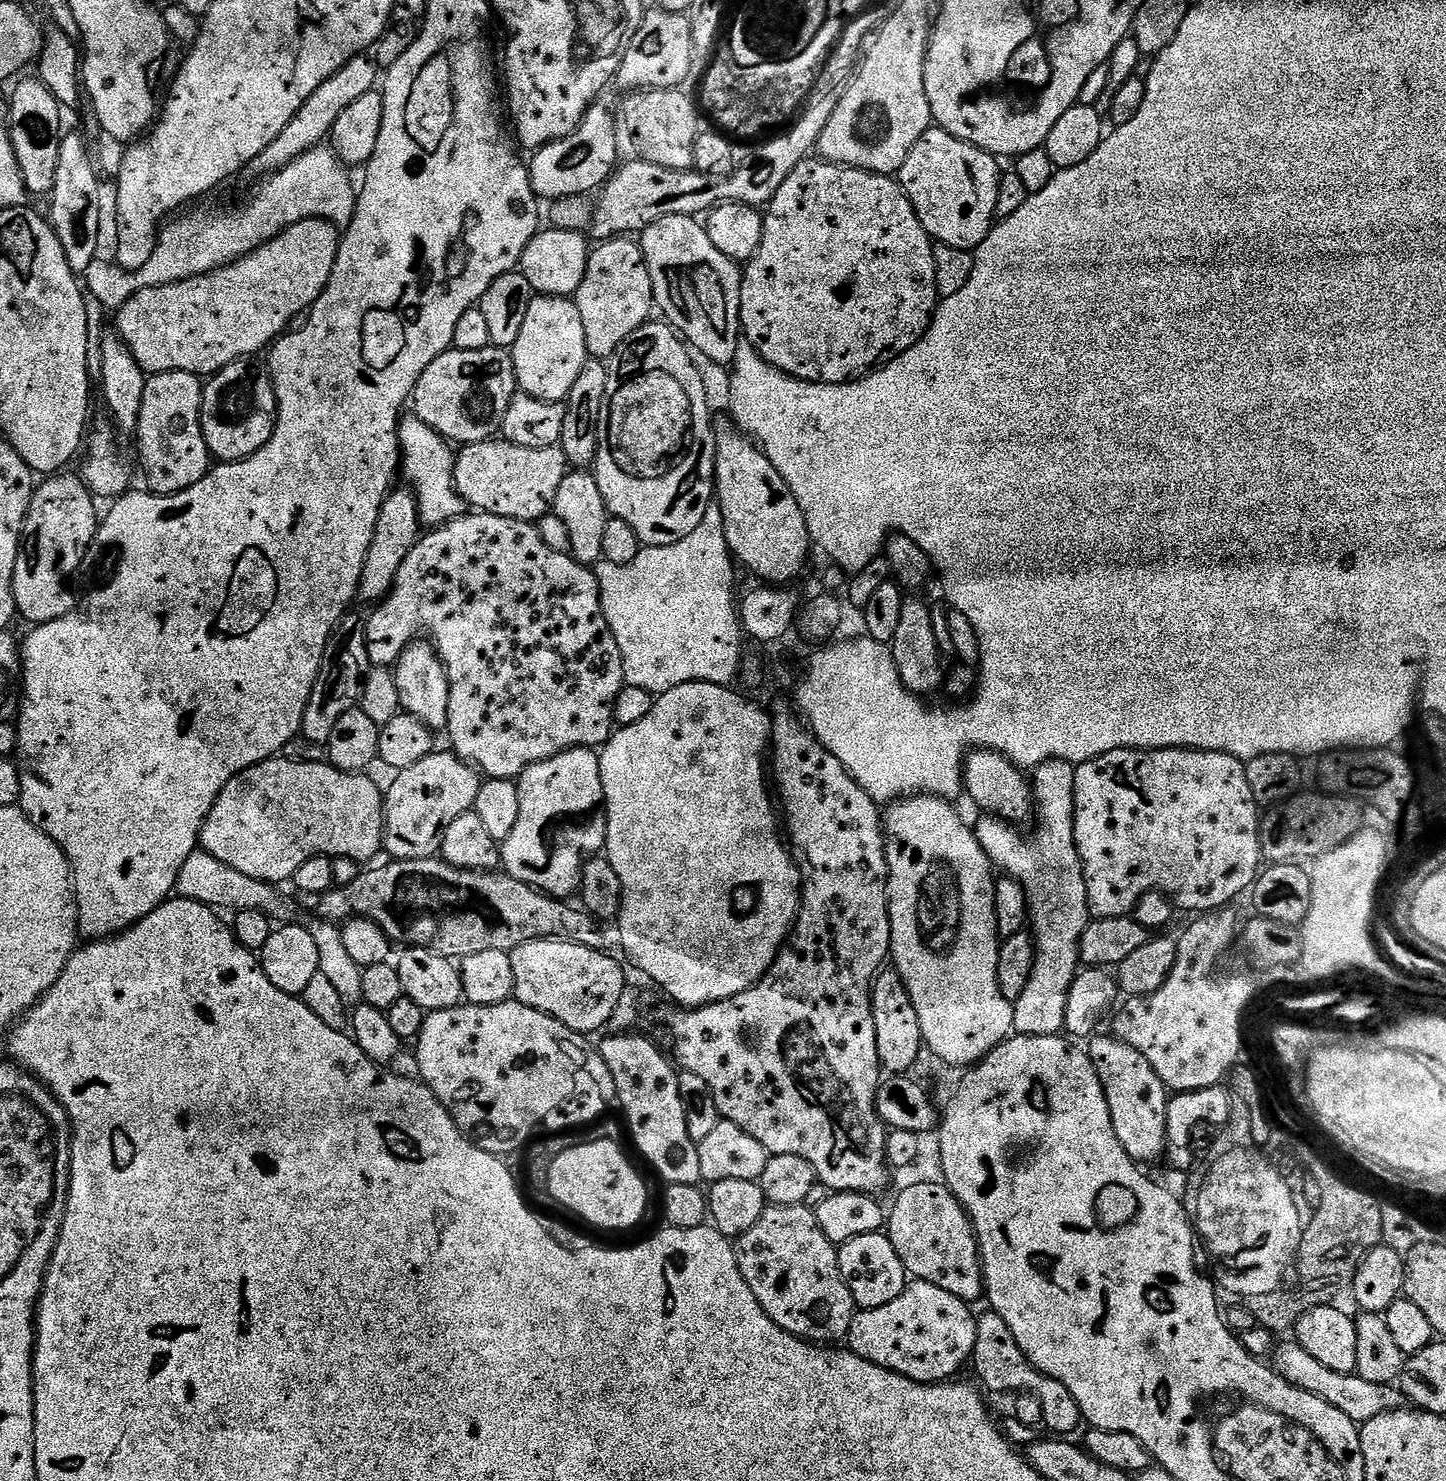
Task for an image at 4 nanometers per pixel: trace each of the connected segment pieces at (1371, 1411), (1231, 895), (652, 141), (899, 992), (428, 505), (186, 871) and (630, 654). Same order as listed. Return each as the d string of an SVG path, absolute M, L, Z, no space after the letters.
M1295 1342L1281 1343L1275 1349L1274 1367L1282 1378L1286 1378L1286 1382L1322 1398L1322 1402L1330 1402L1330 1406L1342 1410L1342 1414L1346 1414L1346 1418L1353 1420L1357 1426L1370 1422L1370 1418L1378 1418L1378 1414L1397 1412L1406 1404L1404 1393L1395 1383L1376 1385L1357 1374L1330 1370L1330 1366L1322 1366L1318 1358L1306 1354L1306 1350Z
M1123 748L1122 750L1110 750L1110 754L1102 754L1093 760L1087 760L1085 764L1076 765L1076 773L1074 774L1074 838L1076 839L1076 849L1080 855L1082 862L1082 870L1086 878L1086 894L1088 895L1088 910L1095 919L1102 918L1118 918L1119 916L1129 915L1139 903L1140 899L1147 892L1163 893L1169 901L1177 909L1179 907L1184 912L1192 912L1191 914L1207 914L1217 911L1225 906L1231 905L1232 900L1236 900L1240 895L1247 893L1256 882L1257 877L1262 871L1262 857L1260 854L1260 822L1262 819L1262 809L1254 798L1254 793L1250 790L1250 782L1246 782L1246 770L1244 769L1245 761L1234 758L1230 754L1222 754L1221 752L1200 752L1197 748Z
M653 88L632 90L621 106L622 128L632 139L632 148L639 159L654 162L654 166L666 166L670 170L686 170L694 165L694 142L702 131L701 109L684 90L674 88Z
M882 970L872 984L872 1021L874 1038L878 1046L880 1067L888 1074L908 1074L920 1060L920 1048L925 1047L922 1026L918 1026L918 1013L906 990L906 982L895 970Z
M414 414L405 415L401 419L399 433L403 483L410 486L416 496L421 525L449 524L451 520L465 515L466 505L458 494L454 480L456 452L453 445Z
M197 850L194 854L190 854L190 858L186 858L176 883L176 892L183 899L204 904L213 910L232 908L231 911L237 913L249 908L265 912L273 921L288 922L293 919L292 904L280 891L281 889L277 885L268 884L258 878L250 878L246 874L234 870L234 866L226 866L226 862L218 862L218 858L214 858L214 854L203 850Z
M715 502L706 508L698 529L680 542L672 543L666 547L643 547L638 557L626 566L618 566L617 563L612 563L609 560L601 560L594 566L596 577L599 580L603 613L606 614L607 625L610 626L611 633L614 634L615 641L618 642L619 649L622 650L624 681L629 687L645 689L653 696L657 696L668 693L675 686L682 686L690 681L708 681L714 685L727 687L739 677L740 664L744 653L744 646L742 646L744 632L738 619L736 597L734 598L733 594L734 566L736 567L736 562L729 550L729 544L726 542L725 519L722 518L722 510L719 504Z

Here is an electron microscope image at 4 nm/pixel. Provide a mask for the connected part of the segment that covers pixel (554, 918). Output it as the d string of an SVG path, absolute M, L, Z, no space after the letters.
M442 858L392 860L385 868L361 871L360 877L350 886L333 886L321 896L304 896L302 902L316 915L317 921L339 925L355 915L365 916L370 922L382 926L388 939L397 945L428 948L439 956L449 958L463 958L479 954L481 950L502 950L511 954L518 946L535 940L561 940L587 948L605 947L604 932L600 929L603 927L583 907L571 908L567 899L547 896L526 882L518 882L518 878L509 876L503 870L471 872L465 868L455 868Z

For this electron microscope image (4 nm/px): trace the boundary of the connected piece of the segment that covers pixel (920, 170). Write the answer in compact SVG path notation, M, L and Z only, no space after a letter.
M933 126L922 134L922 138L918 138L918 142L914 142L914 150L906 154L906 162L902 162L898 173L898 183L910 198L918 214L918 222L922 222L936 244L972 252L988 237L997 219L998 186L1002 175L1000 164L1001 161L986 150L954 138L954 134Z

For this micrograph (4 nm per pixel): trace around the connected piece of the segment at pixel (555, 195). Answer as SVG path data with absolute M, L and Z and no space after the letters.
M600 102L593 104L579 126L569 136L563 136L535 149L533 156L536 157L530 160L528 173L532 179L532 189L541 201L551 202L571 196L587 197L603 188L616 171L618 167L616 155L620 152L620 144L616 141L618 120L614 112L612 117L611 110L603 108L602 104Z

